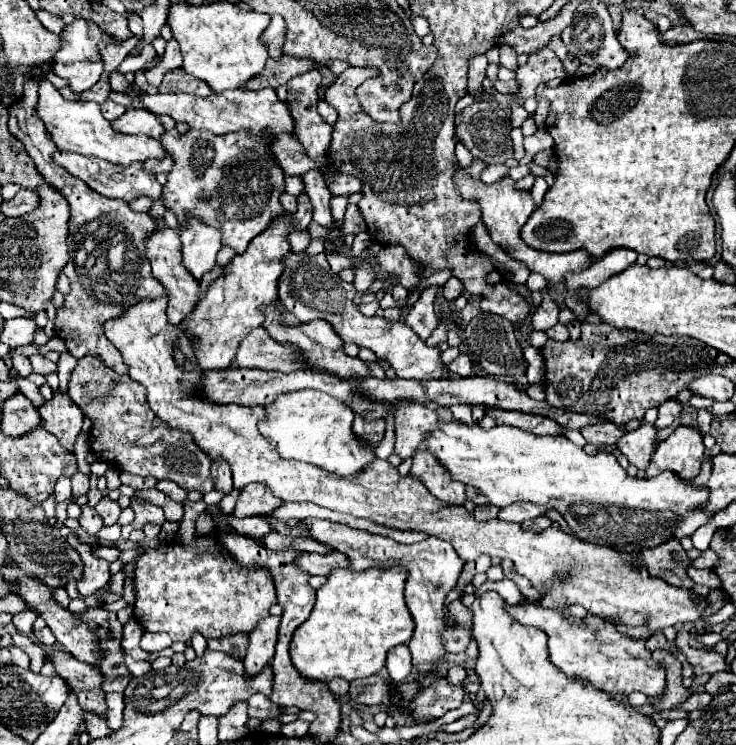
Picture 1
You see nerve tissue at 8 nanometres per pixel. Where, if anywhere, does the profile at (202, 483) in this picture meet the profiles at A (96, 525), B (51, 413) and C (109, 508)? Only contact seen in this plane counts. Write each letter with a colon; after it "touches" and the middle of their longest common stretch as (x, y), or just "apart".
A: apart
B: touches (75, 403)
C: apart

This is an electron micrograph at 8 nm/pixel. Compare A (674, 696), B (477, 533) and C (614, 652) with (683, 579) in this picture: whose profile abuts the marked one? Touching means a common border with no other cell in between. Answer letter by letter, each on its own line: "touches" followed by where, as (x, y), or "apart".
A: apart
B: touches (660, 577)
C: apart

